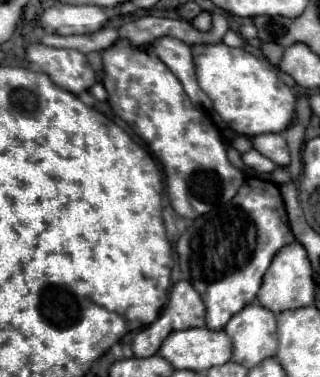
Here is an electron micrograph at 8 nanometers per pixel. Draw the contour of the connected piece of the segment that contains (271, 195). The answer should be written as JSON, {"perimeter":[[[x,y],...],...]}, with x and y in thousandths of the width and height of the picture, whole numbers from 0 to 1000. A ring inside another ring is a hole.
{"perimeter":[[[800,467],[769,472],[725,536],[613,578],[563,626],[550,663],[569,732],[600,748],[644,806],[644,870],[700,875],[731,833],[800,801],[844,695],[888,653],[919,642],[875,499]]]}

